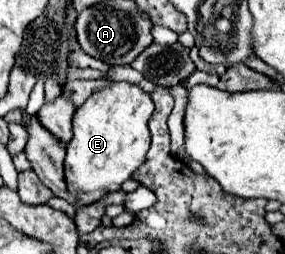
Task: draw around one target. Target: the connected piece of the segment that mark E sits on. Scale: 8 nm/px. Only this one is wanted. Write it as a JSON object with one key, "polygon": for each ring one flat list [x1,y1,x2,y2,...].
{"polygon":[[108,83,106,87,94,91,78,109,64,95,56,97,52,103,46,101,40,107,38,119,42,125,62,143,68,143,64,161,66,183,80,203,94,203,98,197,118,191,120,185,142,165,150,149,148,121,152,111,154,103,150,93,132,83]]}

